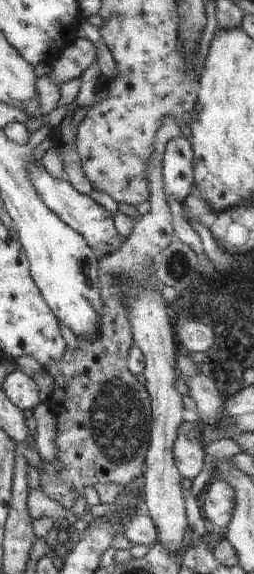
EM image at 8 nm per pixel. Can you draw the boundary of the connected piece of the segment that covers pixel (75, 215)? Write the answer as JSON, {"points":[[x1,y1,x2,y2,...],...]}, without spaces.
{"points":[[31,156,30,164,28,165,29,177,45,205,50,210,53,210,53,213,56,213,57,217,60,217,71,229,80,233,98,258,121,249,125,238,115,229,112,213,95,202,90,196,79,193,67,179,55,179,42,166,40,168,35,167,33,160]]}

